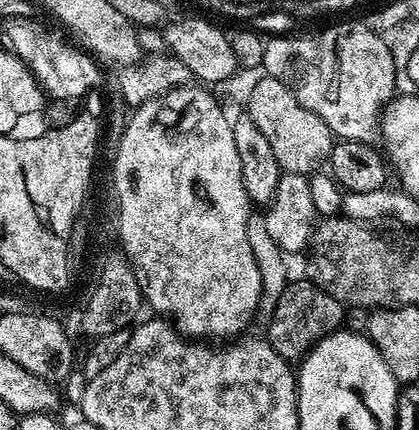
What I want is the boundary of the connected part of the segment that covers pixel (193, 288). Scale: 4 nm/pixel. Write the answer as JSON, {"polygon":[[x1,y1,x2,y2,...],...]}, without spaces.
{"polygon":[[185,86,170,90,164,96,159,96,150,102,139,105,127,117,127,124,124,125,124,129,128,133,128,136,125,137,124,146,120,151,116,175,120,197,123,197,124,201,121,226,122,234,119,237,120,243,125,248,125,254,128,256,128,262,132,264,134,274,138,278,140,295,146,301,147,307,149,304,156,311,153,313,159,314,164,318,171,318,174,321,175,327,185,337,195,338,200,342,224,342,229,338,236,338,241,334,247,333,244,331,247,330,248,323,255,316,258,316,260,299,264,293,263,278,259,274,258,262,255,261,254,251,252,251,250,241,247,237,250,201,246,194,246,186,242,182,242,162,238,158,238,149,234,147,232,120,230,116,227,116,220,109,219,102,208,93,211,91,207,87,192,87]]}

